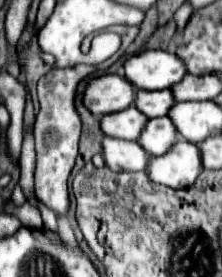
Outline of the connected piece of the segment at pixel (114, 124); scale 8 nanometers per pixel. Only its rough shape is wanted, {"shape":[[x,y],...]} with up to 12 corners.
{"shape":[[134,105],[100,119],[104,135],[138,141],[146,117]]}

